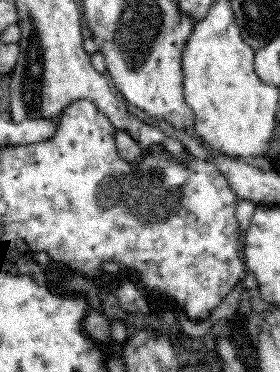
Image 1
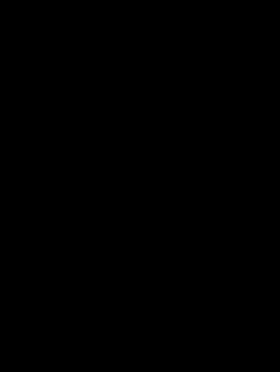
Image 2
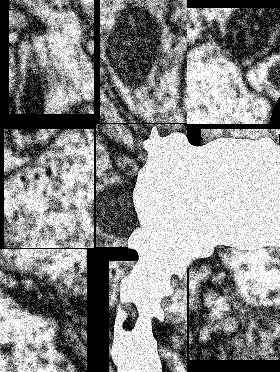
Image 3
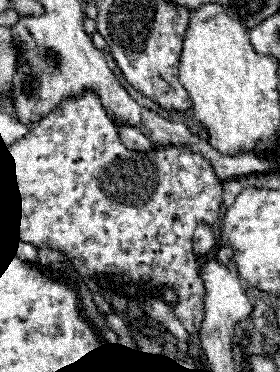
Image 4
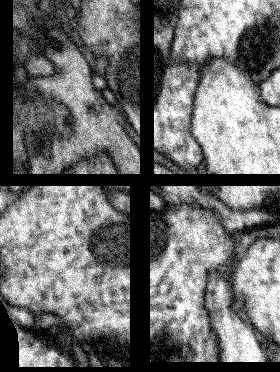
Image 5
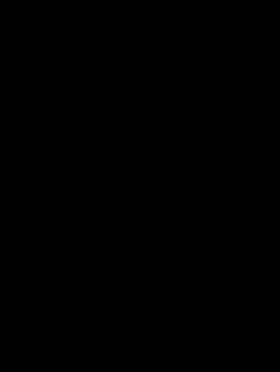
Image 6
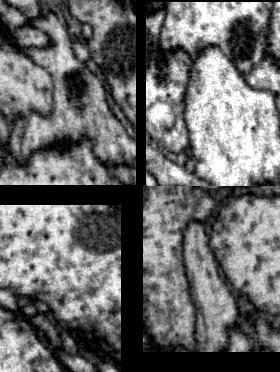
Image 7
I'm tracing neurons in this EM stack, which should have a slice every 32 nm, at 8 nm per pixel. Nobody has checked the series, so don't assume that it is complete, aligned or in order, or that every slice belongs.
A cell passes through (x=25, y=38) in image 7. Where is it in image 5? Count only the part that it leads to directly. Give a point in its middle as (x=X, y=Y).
(x=35, y=63)

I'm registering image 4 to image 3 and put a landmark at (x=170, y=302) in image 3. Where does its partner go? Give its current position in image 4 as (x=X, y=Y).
(x=164, y=258)

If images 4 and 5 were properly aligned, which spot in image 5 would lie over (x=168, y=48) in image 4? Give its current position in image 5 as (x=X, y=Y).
(x=179, y=102)

